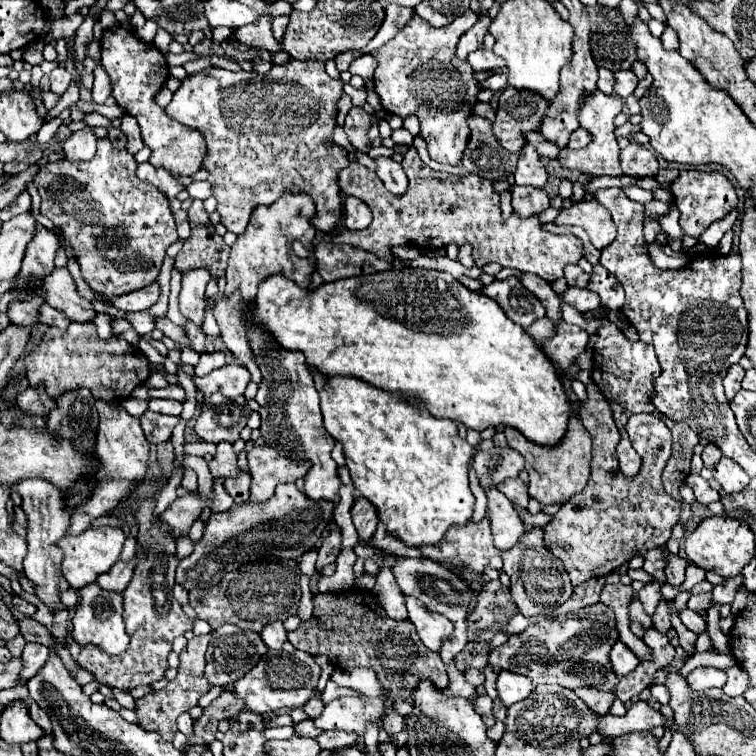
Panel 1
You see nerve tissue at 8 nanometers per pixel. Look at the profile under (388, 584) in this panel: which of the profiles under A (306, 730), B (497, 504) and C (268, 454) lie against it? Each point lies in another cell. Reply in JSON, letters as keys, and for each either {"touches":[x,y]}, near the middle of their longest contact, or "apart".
{"A":"apart","B":"apart","C":"apart"}

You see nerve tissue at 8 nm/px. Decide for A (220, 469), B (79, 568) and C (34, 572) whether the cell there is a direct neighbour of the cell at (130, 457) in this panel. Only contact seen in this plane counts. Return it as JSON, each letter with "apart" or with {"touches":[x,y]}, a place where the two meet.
{"A":"apart","B":{"touches":[79,533]},"C":{"touches":[69,524]}}

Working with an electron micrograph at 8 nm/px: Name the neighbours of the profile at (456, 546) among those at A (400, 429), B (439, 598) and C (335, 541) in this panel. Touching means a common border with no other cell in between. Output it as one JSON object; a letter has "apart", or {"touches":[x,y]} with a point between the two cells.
{"A":{"touches":[445,535]},"B":{"touches":[442,565]},"C":"apart"}

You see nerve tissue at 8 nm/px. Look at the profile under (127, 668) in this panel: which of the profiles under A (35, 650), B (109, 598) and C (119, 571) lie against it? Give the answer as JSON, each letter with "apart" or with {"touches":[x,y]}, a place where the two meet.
{"A":"apart","B":{"touches":[125,632]},"C":{"touches":[132,575]}}

